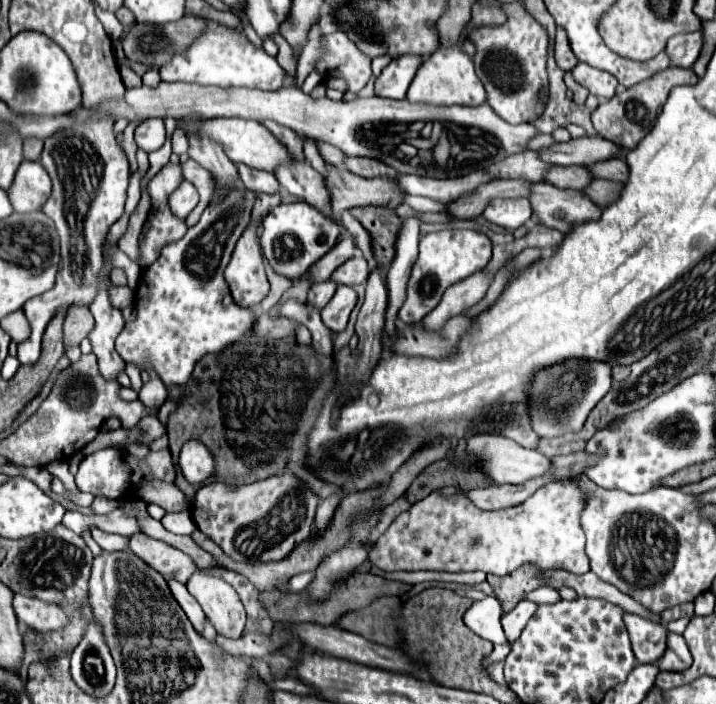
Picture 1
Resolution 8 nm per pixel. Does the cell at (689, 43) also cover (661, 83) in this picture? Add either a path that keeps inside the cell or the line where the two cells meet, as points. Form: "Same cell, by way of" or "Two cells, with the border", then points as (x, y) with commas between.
Two cells, with the border (670, 66), (692, 68)

